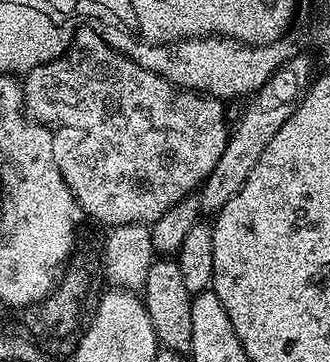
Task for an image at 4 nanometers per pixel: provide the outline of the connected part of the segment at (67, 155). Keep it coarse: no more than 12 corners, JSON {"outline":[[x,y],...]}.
{"outline":[[94,26],[28,71],[84,216],[155,223],[227,144],[224,104]]}

